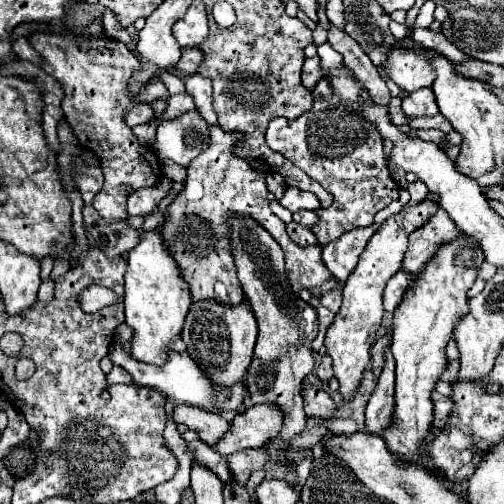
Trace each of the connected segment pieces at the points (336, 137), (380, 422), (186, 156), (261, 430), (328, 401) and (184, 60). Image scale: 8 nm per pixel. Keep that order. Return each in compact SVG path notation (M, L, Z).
M322 78L312 90L312 96L314 106L306 114L294 120L274 118L268 124L266 144L274 152L284 154L334 196L330 208L314 210L318 224L310 226L318 244L326 246L348 230L370 226L376 212L398 200L398 186L390 176L388 160L382 152L382 136L370 122L358 116L358 104L338 98L332 92L330 78Z
M388 346L384 370L366 406L366 430L372 434L382 434L382 430L390 426L392 410L394 410L394 358Z
M190 110L158 124L154 150L158 158L174 160L186 168L202 150L206 150L210 140L208 134L206 120L196 110Z
M256 404L236 414L232 430L214 446L214 450L220 454L232 454L234 450L260 448L280 434L282 424L284 412L278 406Z
M302 384L302 398L304 398L304 412L308 416L332 416L336 412L334 400L322 388Z
M186 48L186 50L182 50L182 58L176 64L176 68L178 68L180 74L190 76L190 74L194 74L198 70L202 58L204 58L204 54L198 48Z

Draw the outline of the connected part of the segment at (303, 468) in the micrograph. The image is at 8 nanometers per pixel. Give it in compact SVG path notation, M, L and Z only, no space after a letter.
M305 458L297 467L297 474L298 474L298 484L294 486L294 490L300 492L304 482L306 482L308 476L310 475L310 471L312 469L312 459Z

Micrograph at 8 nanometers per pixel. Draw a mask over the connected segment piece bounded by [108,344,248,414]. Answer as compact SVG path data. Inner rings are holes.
M114 344L110 348L110 360L118 366L122 366L124 370L128 370L134 378L134 384L138 386L148 386L148 388L154 388L158 392L162 392L166 398L172 398L176 400L178 404L190 404L190 406L198 406L198 408L204 408L204 410L210 410L210 412L236 412L240 410L240 406L244 404L244 400L248 398L248 390L242 382L236 382L236 386L232 386L230 390L220 390L214 386L214 382L200 370L200 366L190 358L188 352L174 352L170 350L166 362L162 366L156 366L156 364L146 364L146 362L140 362L132 356L128 356L120 344Z

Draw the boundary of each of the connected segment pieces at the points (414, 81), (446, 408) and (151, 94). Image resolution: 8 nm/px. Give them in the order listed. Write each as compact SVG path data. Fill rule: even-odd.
M392 50L386 60L386 74L392 82L396 82L402 90L414 92L424 86L432 86L436 80L436 70L432 66L432 58L414 50Z
M438 392L432 394L432 402L434 402L434 432L438 434L440 430L444 430L454 402L452 402L452 398L446 398Z
M156 80L150 86L146 86L146 90L142 94L142 102L152 102L154 98L162 98L162 96L168 96L168 90L166 90L164 82Z

